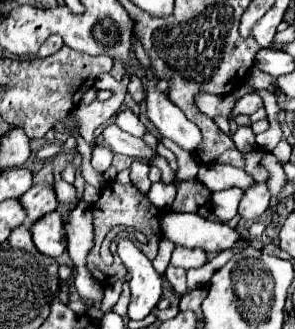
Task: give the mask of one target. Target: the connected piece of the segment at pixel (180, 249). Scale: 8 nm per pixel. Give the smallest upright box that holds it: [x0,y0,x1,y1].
[171,246,195,270]

